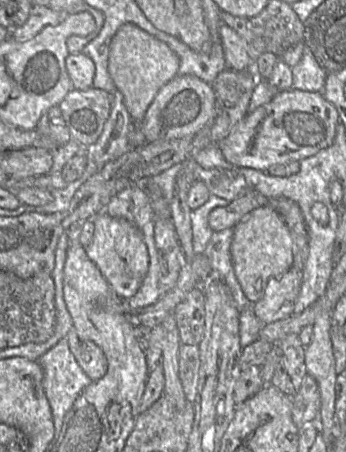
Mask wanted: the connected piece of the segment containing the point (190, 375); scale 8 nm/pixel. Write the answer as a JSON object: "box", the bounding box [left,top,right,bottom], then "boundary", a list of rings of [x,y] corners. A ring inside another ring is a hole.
{"box":[178,343,200,403],"boundary":[[[181,343],[178,354],[179,378],[186,399],[194,403],[199,380],[200,353],[198,345]]]}

